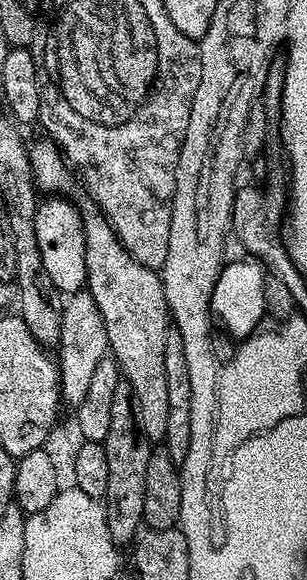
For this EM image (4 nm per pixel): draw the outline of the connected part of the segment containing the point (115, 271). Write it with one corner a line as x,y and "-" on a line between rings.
87,201
81,207
83,217
83,232
87,238
87,282
86,290
90,291
93,301
97,301
97,309
101,309
101,317
105,321
105,333
110,358
119,366
119,374
133,389
135,398
135,420
139,423
142,438
152,444
162,444
165,428
169,417
169,396
165,386
165,345
167,344
167,329
169,326
169,312
165,301
165,289
160,272
154,267
141,265
125,249
123,242
111,227
107,216

